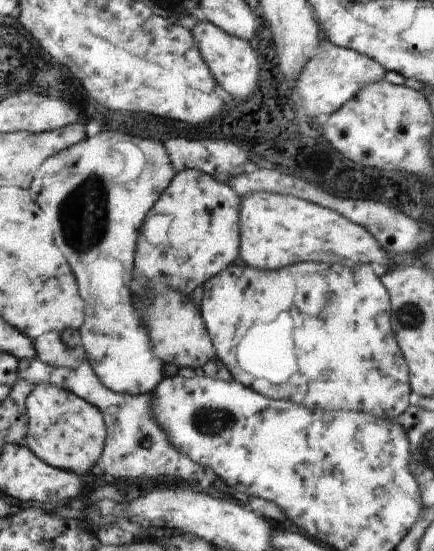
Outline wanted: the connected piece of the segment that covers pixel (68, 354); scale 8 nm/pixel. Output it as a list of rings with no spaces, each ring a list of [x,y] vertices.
[[[57,331],[48,332],[41,335],[34,342],[36,357],[45,364],[54,367],[77,368],[87,360],[87,355],[83,346],[78,348],[67,348]]]

